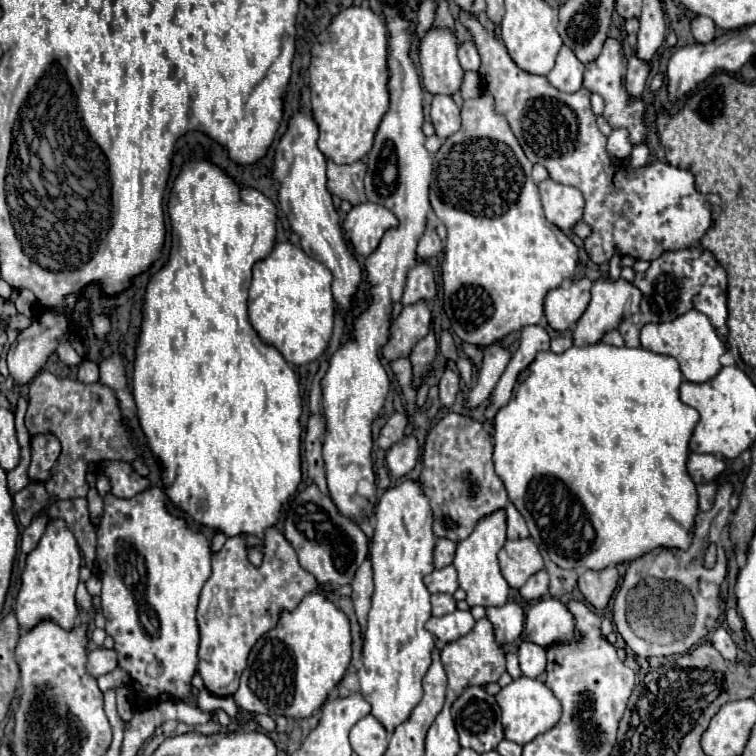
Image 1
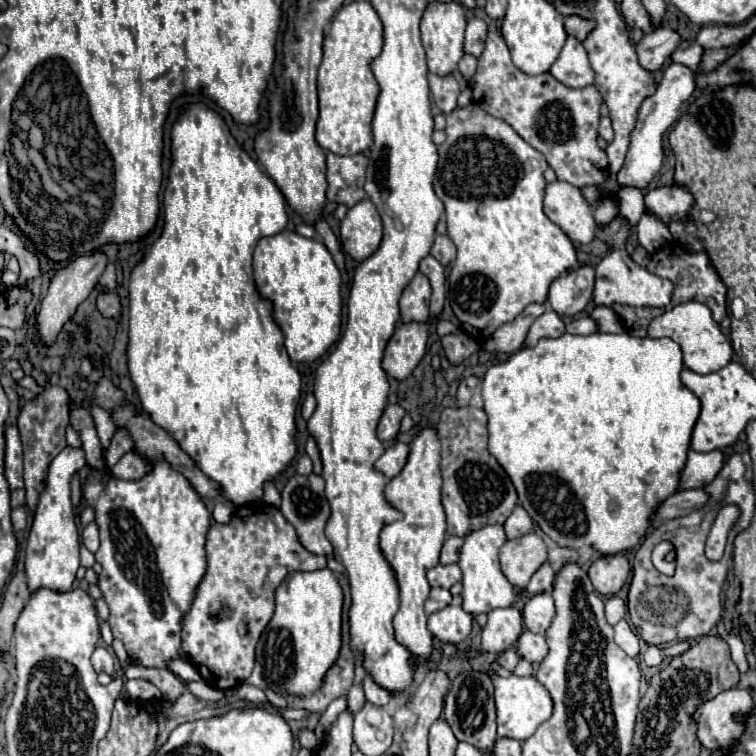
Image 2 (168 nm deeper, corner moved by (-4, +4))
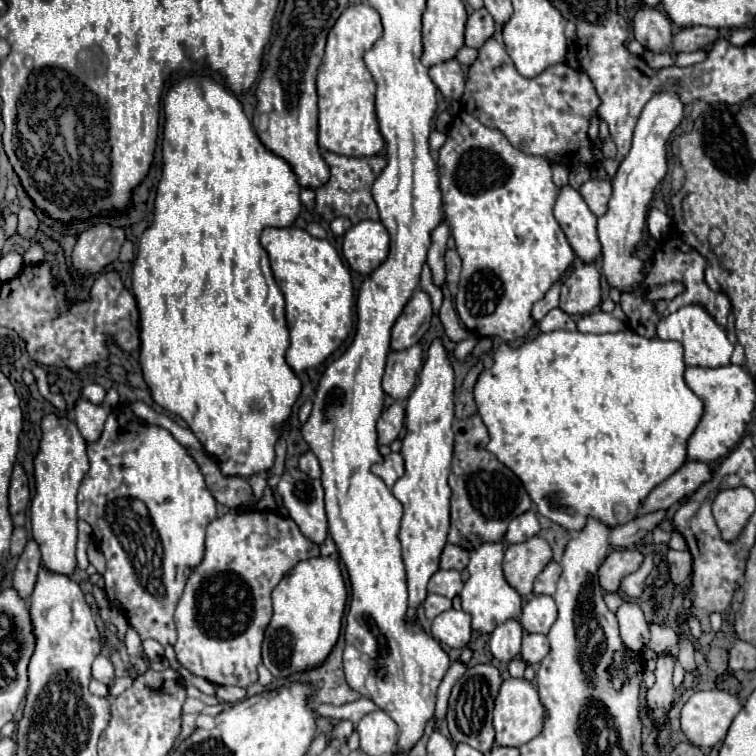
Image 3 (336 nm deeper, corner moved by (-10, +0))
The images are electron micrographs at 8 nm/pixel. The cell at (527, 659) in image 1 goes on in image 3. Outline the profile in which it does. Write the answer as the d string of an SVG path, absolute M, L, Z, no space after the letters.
M526 634L522 638L522 650L520 656L526 664L536 666L538 662L542 662L542 658L548 654L550 646L548 646L548 638L544 634Z

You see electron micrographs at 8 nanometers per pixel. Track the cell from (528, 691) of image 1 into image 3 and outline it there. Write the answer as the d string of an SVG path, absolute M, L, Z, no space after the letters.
M508 678L502 682L500 692L494 702L494 730L498 746L522 746L540 734L544 722L544 708L538 698L538 690L532 682L524 678Z

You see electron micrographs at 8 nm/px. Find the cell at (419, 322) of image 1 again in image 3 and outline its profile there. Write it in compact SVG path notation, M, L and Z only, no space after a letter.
M416 344L408 350L388 354L386 372L382 380L382 388L388 396L400 402L404 402L410 396L416 384L416 374L422 366L422 352L424 352L422 346Z

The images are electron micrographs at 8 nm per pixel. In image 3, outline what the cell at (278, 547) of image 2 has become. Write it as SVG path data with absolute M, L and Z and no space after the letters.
M250 510L250 512L228 512L206 528L206 552L202 562L190 570L184 594L176 606L174 622L178 630L178 640L174 652L178 662L192 672L216 686L230 684L242 686L258 680L256 666L260 664L260 646L264 640L264 630L272 618L272 590L300 560L320 556L318 544L304 538L292 518L284 518L272 510Z

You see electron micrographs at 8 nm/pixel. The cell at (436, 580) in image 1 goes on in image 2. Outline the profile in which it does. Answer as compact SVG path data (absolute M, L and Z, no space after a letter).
M448 564L448 566L434 566L428 570L428 582L430 586L442 586L442 588L452 588L456 582L462 580L462 572L458 564Z

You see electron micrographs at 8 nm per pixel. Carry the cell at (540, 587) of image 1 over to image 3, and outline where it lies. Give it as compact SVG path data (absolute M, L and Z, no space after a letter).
M554 560L538 574L538 578L534 580L534 594L554 594L556 592L556 582L562 574L560 564L556 564Z

